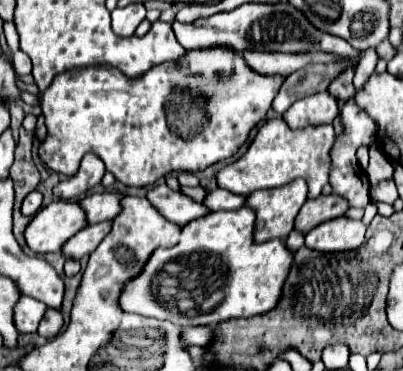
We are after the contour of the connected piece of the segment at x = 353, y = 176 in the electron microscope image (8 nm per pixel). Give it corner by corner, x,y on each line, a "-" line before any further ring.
349,100
343,108
341,108
341,134
337,134
335,138
335,144
331,148
331,174
329,174
329,184
333,188
333,194
337,196
343,196
349,206
355,206
355,208
365,208
369,204
369,180
367,176
363,174
363,170
359,168
357,164
357,158
355,158
355,152
359,146
371,146
375,142
375,134
377,134
377,126
375,122
355,106
353,100

